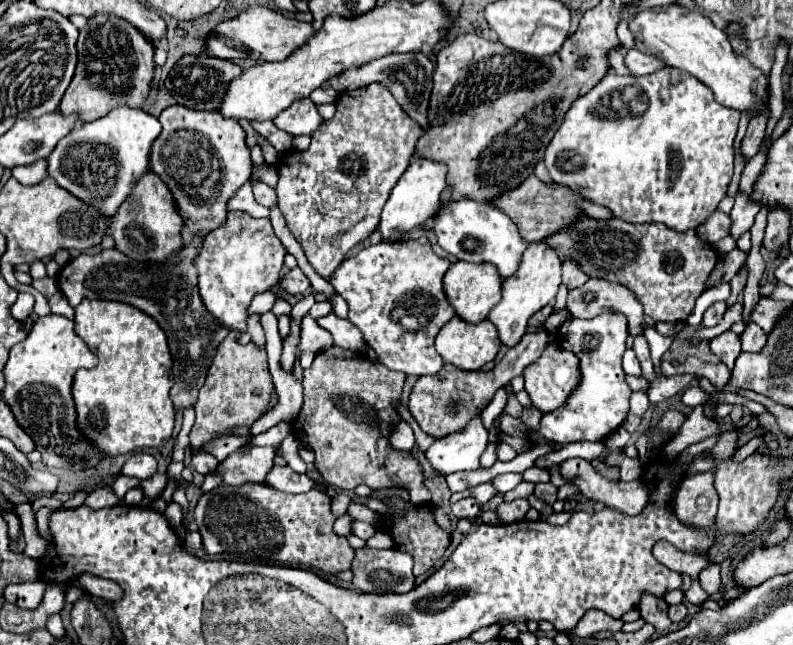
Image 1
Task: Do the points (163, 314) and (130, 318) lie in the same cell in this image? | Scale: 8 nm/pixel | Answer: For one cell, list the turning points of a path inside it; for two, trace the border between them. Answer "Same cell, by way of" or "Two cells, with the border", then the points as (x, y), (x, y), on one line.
Two cells, with the border (78, 305), (85, 299), (118, 301), (131, 305), (132, 308), (137, 308), (139, 311), (155, 319), (167, 336), (173, 360), (172, 368)

